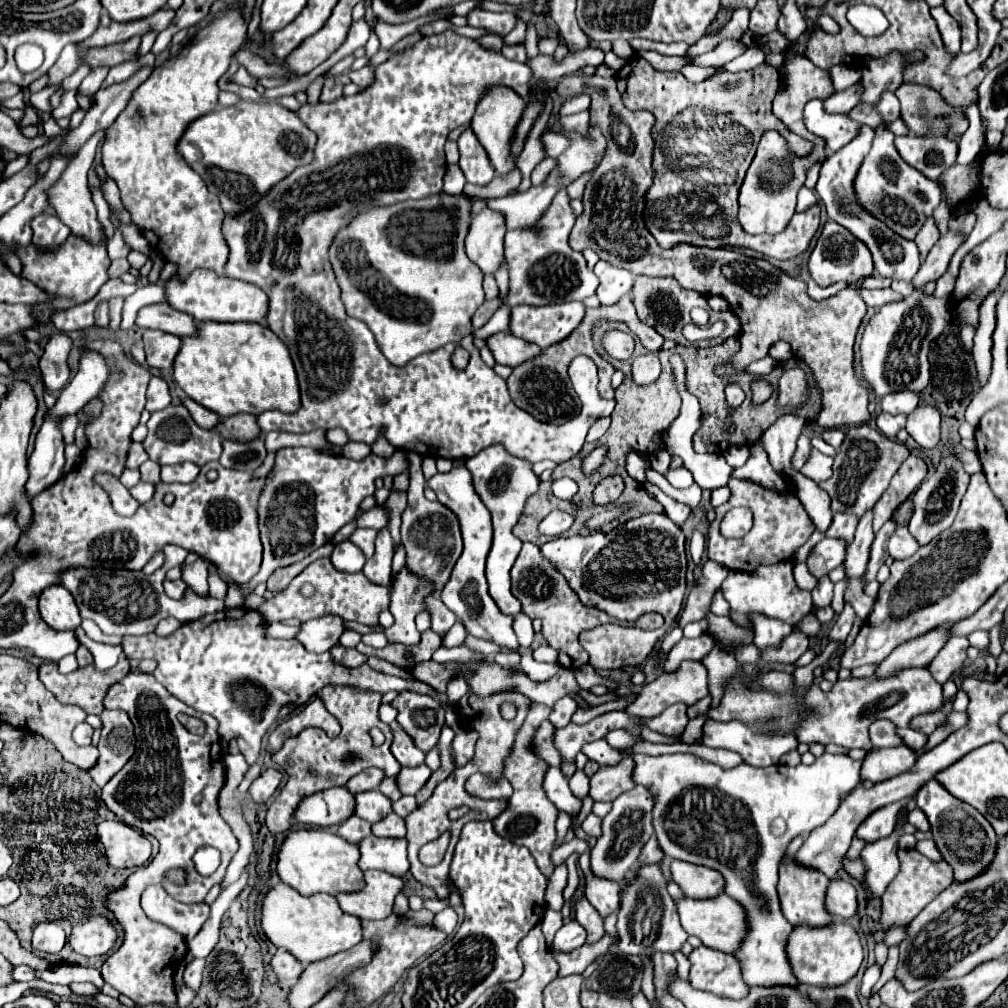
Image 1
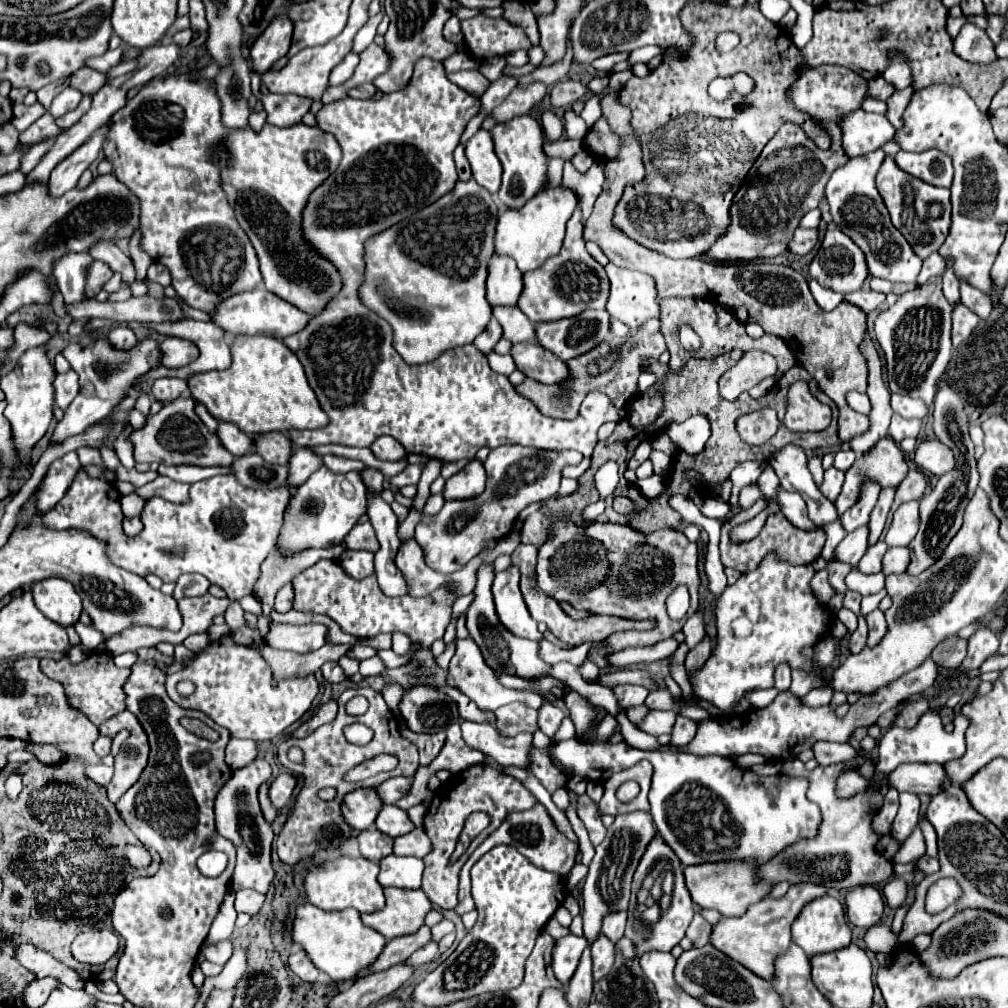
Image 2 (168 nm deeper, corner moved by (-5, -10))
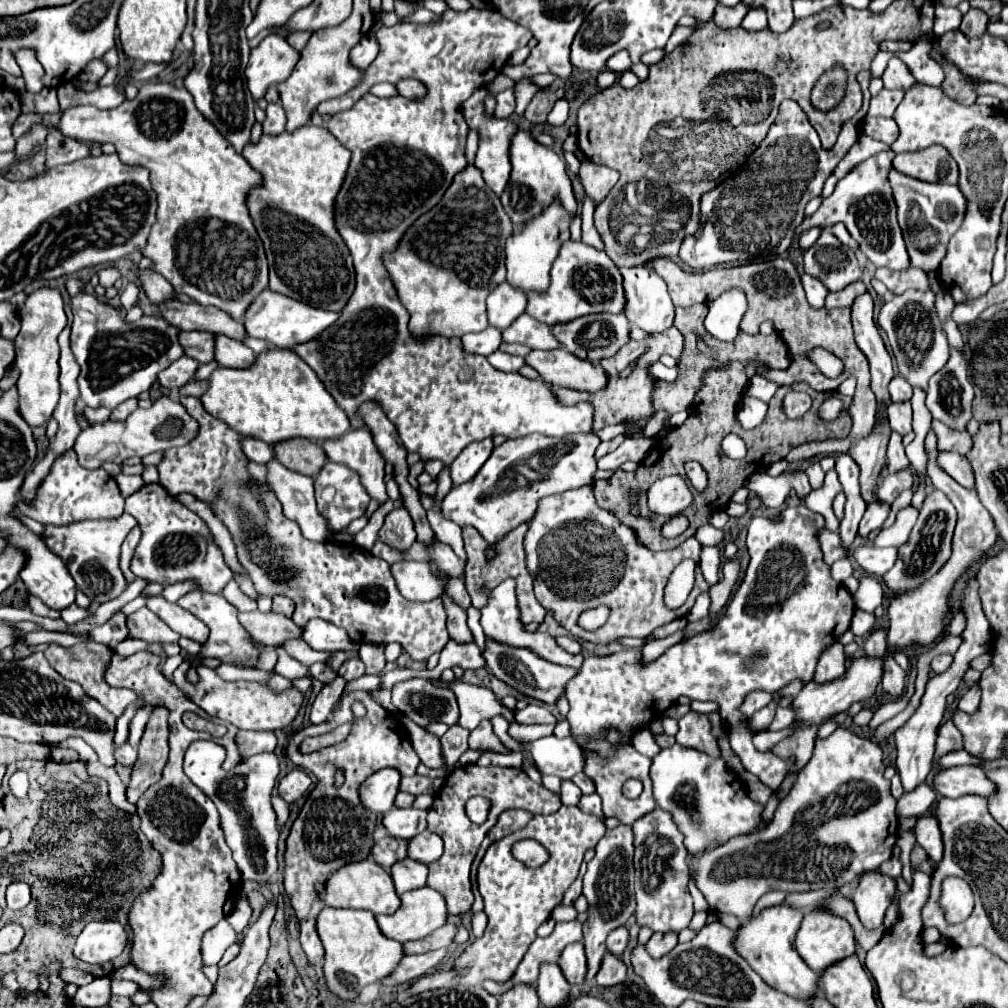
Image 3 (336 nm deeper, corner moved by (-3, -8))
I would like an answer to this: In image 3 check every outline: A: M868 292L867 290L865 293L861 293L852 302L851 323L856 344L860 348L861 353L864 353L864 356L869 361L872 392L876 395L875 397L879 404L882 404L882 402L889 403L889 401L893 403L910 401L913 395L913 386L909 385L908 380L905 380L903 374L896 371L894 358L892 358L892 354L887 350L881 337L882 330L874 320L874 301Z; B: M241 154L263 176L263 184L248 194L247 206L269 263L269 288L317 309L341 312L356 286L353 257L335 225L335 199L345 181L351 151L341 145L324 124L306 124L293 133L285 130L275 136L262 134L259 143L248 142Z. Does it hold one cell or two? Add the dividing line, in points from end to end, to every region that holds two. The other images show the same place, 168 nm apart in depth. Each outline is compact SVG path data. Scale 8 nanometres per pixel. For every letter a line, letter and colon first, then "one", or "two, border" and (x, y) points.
A: two, border (896, 371), (887, 384), (890, 400)
B: one

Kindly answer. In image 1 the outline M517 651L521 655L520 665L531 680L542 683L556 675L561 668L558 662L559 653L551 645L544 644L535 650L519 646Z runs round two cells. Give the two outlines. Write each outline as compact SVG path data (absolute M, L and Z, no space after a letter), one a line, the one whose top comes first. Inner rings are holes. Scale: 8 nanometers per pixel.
M544 644L539 646L537 649L533 650L531 656L533 659L538 662L543 663L557 663L559 660L559 653L557 653L554 647L549 646L548 644Z
M521 647L517 649L519 655L521 655L520 665L524 670L524 673L531 679L537 682L547 681L556 675L561 666L557 663L543 663L533 659L533 650L529 647Z

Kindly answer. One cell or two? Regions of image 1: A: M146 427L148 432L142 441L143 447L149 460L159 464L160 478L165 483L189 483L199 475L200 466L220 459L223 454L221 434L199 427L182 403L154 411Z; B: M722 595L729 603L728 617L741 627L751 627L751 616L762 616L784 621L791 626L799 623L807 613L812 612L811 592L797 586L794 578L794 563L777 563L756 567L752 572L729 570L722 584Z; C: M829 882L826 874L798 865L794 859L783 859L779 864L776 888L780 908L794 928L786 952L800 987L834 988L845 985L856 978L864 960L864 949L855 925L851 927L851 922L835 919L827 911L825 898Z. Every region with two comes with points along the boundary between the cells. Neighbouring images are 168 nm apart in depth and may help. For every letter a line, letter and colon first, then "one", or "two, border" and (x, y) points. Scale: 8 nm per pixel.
A: two, border (160, 466), (162, 464), (175, 464), (184, 460), (190, 460), (199, 466)
B: one
C: two, border (835, 919), (825, 926), (812, 927), (800, 924), (793, 927)

